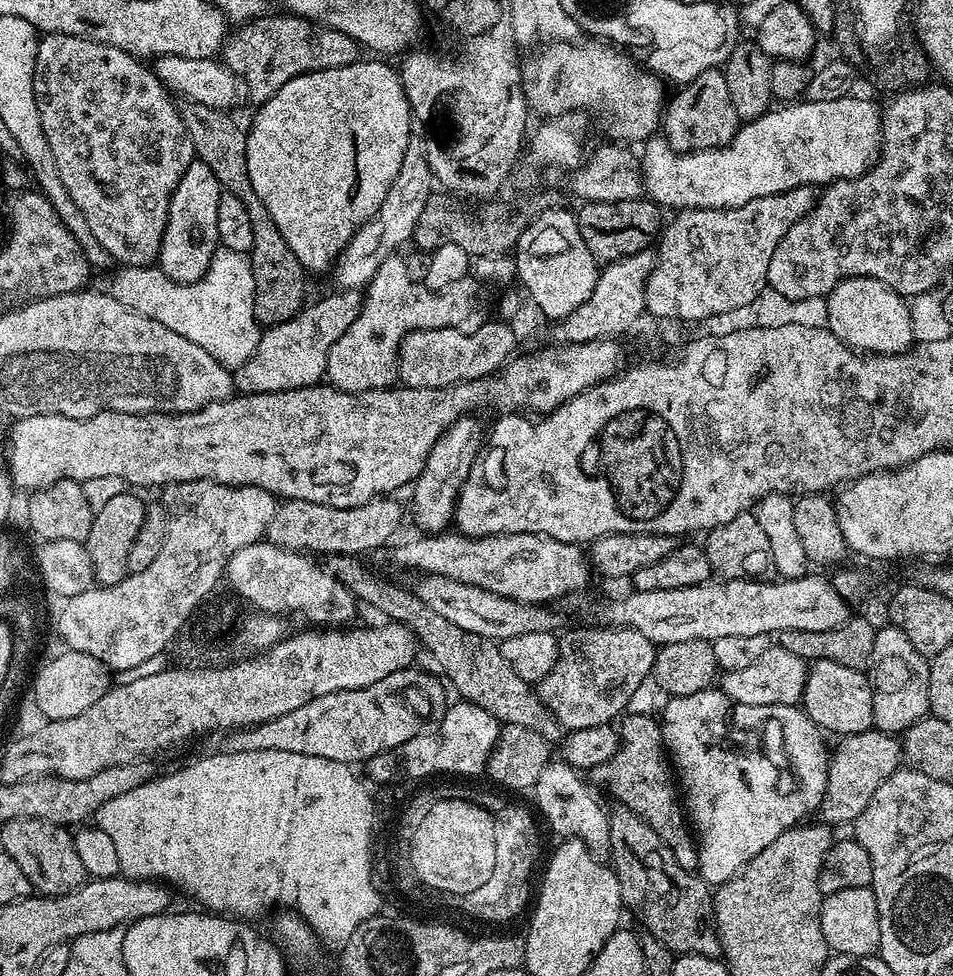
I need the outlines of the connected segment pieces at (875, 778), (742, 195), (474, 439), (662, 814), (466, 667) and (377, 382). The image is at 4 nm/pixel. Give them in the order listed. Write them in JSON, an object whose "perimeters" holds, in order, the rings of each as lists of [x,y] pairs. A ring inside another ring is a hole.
{"perimeters":[[[[869,730],[850,734],[837,744],[840,745],[831,749],[828,758],[826,790],[818,809],[819,819],[829,826],[858,819],[870,798],[874,798],[874,790],[878,790],[902,764],[901,741],[887,732]]],[[[849,94],[844,97],[835,98],[833,101],[814,102],[805,99],[803,102],[788,102],[783,106],[773,107],[771,110],[759,116],[757,120],[750,120],[741,123],[740,128],[734,134],[731,144],[722,148],[707,148],[701,152],[676,152],[669,146],[667,140],[663,138],[649,138],[643,141],[642,148],[644,153],[639,153],[640,173],[644,175],[644,192],[647,199],[659,204],[661,209],[668,210],[687,210],[689,208],[737,208],[746,206],[754,198],[766,198],[774,194],[782,194],[786,190],[794,190],[798,186],[827,186],[834,180],[852,180],[868,171],[876,163],[877,156],[880,155],[880,117],[881,109],[876,108],[872,100],[863,100],[857,94]]],[[[472,414],[462,416],[441,434],[426,458],[426,466],[422,466],[418,478],[411,485],[412,520],[420,527],[421,533],[439,534],[453,523],[460,487],[464,485],[470,470],[476,465],[482,441],[486,436],[485,429],[480,429],[476,418]]],[[[638,713],[625,715],[619,721],[618,731],[620,749],[614,754],[614,758],[591,769],[591,783],[601,784],[616,799],[614,801],[617,805],[624,805],[640,816],[670,848],[679,866],[695,873],[700,866],[696,853],[697,841],[686,823],[686,812],[674,783],[674,772],[666,755],[664,735],[660,732],[657,717]]],[[[330,554],[323,557],[321,568],[336,578],[361,604],[382,614],[383,619],[406,625],[416,636],[417,643],[430,652],[439,668],[450,679],[451,684],[463,700],[480,706],[495,716],[503,725],[522,725],[536,733],[542,734],[549,744],[558,744],[563,741],[564,729],[550,714],[548,707],[541,702],[539,693],[533,685],[518,677],[510,667],[510,662],[502,657],[499,645],[481,635],[472,634],[455,626],[454,622],[447,621],[442,614],[437,614],[427,606],[411,589],[399,588],[390,582],[383,582],[376,576],[370,576],[362,560],[348,554]]],[[[400,254],[390,255],[386,258],[386,262],[382,262],[382,266],[373,274],[372,281],[366,285],[358,318],[354,318],[354,322],[350,322],[350,330],[346,330],[346,334],[342,334],[342,338],[338,338],[334,346],[330,346],[326,380],[339,392],[365,392],[371,388],[393,387],[398,380],[400,343],[412,332],[439,328],[473,332],[489,323],[488,296],[484,293],[484,288],[486,288],[484,280],[469,274],[458,278],[458,282],[450,282],[450,286],[435,292],[421,281],[412,280],[410,274],[406,274],[404,262],[405,257]]]]}

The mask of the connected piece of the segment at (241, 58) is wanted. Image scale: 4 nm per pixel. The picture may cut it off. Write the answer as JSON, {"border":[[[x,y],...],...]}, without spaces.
{"border":[[[283,14],[257,16],[239,25],[224,41],[222,63],[246,85],[246,96],[259,106],[278,94],[290,78],[298,78],[307,72],[334,70],[338,66],[350,66],[361,59],[362,48],[354,38],[334,30],[330,26],[315,24],[301,16]]]}

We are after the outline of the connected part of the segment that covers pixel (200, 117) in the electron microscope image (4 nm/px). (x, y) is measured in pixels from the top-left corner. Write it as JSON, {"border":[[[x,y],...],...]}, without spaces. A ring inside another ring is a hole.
{"border":[[[184,102],[179,105],[180,117],[190,134],[190,142],[196,151],[195,159],[206,162],[210,170],[214,170],[214,178],[218,178],[221,189],[246,206],[246,214],[250,214],[250,226],[254,230],[254,246],[250,253],[252,273],[254,274],[254,318],[261,326],[281,324],[294,318],[301,308],[305,307],[304,279],[306,273],[303,266],[294,258],[294,250],[286,246],[286,238],[274,226],[274,218],[270,218],[266,206],[262,206],[262,198],[254,194],[254,186],[250,186],[250,174],[246,170],[245,129],[239,128],[231,120],[227,111],[201,104]]]}

